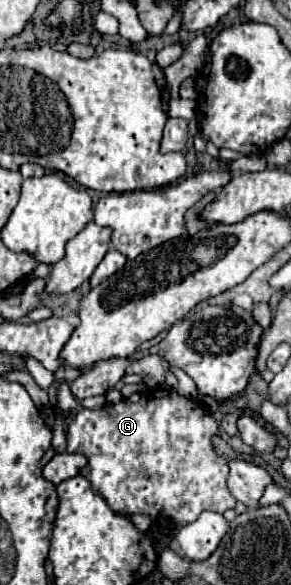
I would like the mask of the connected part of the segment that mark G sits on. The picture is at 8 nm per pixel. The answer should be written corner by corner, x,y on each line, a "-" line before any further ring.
169,390
143,392
137,402
121,400
117,404
105,404
103,408
77,410
67,424
67,452
77,452
87,458
87,466
81,476
87,478
97,494
121,514
143,512
157,518
163,510
175,524
189,524
201,512
225,512
235,506
235,498
227,490
227,462
213,452
211,436
217,434
217,422
197,400
189,400

